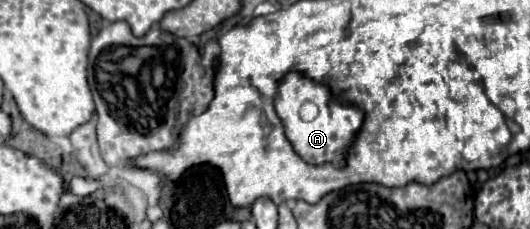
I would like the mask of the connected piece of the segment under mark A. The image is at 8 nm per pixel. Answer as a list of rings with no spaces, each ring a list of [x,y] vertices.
[[[288,73],[282,79],[274,105],[278,117],[286,127],[288,141],[304,161],[314,165],[328,161],[344,165],[346,149],[362,125],[362,111],[358,107],[340,105],[336,99],[332,99],[328,87],[304,77],[302,73]]]

